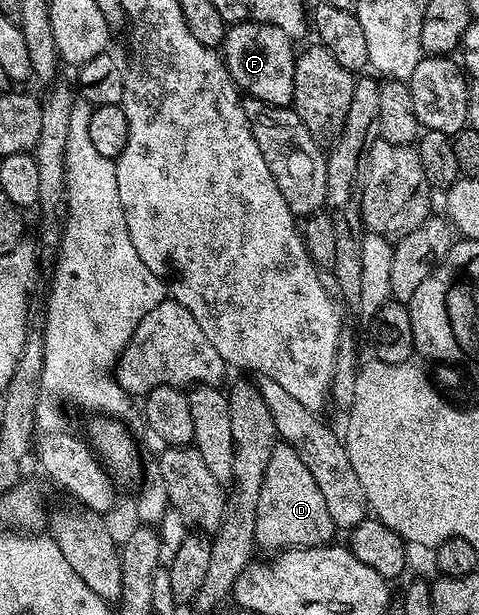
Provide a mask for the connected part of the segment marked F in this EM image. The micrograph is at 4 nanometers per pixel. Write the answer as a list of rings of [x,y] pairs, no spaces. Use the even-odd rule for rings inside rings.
[[[248,21],[235,22],[227,29],[220,47],[230,78],[243,95],[269,106],[289,107],[294,100],[295,43],[273,24]]]

